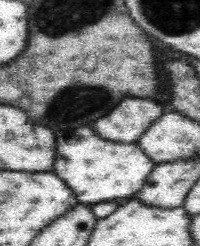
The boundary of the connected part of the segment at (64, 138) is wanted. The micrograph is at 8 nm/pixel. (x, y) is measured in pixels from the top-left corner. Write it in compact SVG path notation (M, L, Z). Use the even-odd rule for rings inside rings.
M79 127L75 131L55 131L57 137L57 159L53 173L65 181L65 185L75 193L81 205L105 203L105 201L129 201L145 185L149 173L157 165L149 159L141 147L135 143L115 143L93 133L89 127Z

